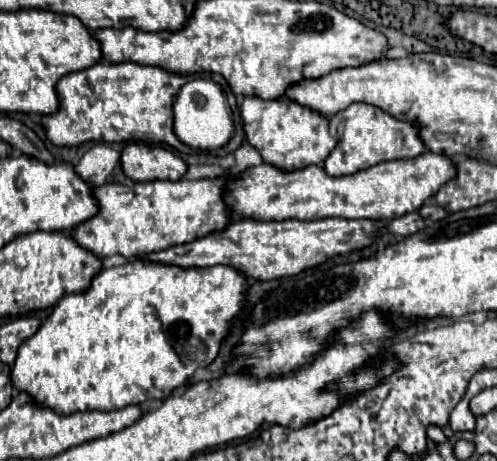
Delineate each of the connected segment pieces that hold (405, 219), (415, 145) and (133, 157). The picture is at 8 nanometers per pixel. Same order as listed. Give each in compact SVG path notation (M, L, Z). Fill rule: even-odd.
M407 213L403 217L395 217L389 221L387 229L397 235L397 237L407 237L407 235L413 235L415 231L421 231L425 227L423 219L419 213Z
M353 103L343 113L339 111L329 119L329 133L337 139L335 149L325 159L325 171L331 177L353 175L357 171L369 169L381 161L391 159L413 159L425 151L423 141L417 135L415 123L399 121L375 105Z
M127 143L121 151L121 167L123 173L133 181L175 181L187 171L187 165L181 157L163 147L147 143Z

